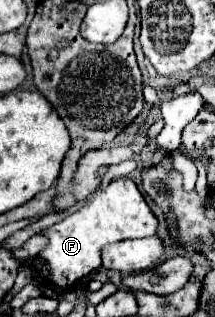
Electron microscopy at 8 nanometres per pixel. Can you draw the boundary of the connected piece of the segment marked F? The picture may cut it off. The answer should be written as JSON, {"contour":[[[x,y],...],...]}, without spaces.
{"contour":[[[121,177],[111,181],[103,191],[93,193],[81,209],[41,231],[41,235],[45,235],[49,243],[37,257],[47,265],[47,283],[59,289],[71,289],[75,281],[87,277],[91,271],[101,267],[103,245],[117,243],[123,239],[155,235],[157,225],[159,221],[155,219],[155,215],[151,213],[149,205],[145,203],[143,195],[131,179]]]}

